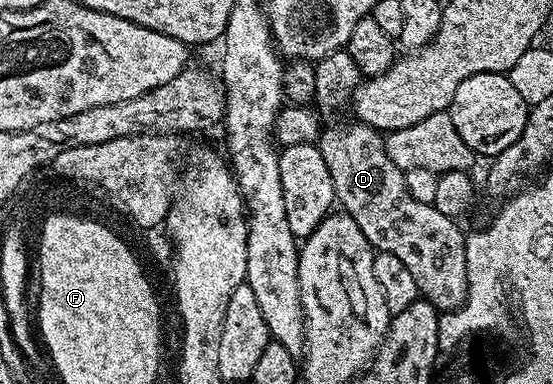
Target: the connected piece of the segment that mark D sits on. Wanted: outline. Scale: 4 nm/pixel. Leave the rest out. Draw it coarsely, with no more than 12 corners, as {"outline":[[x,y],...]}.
{"outline":[[379,131],[316,143],[337,205],[439,312],[466,300],[466,234],[412,200]]}

